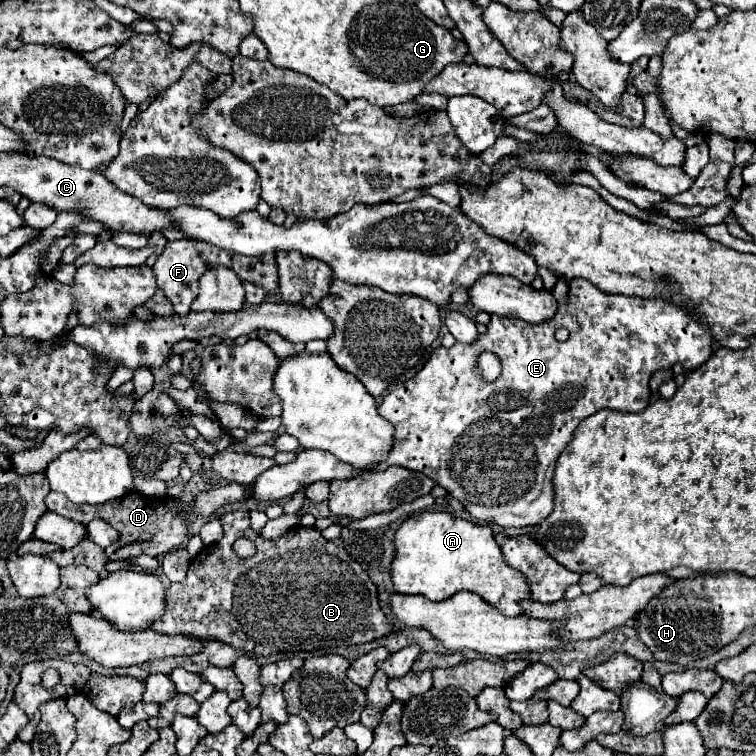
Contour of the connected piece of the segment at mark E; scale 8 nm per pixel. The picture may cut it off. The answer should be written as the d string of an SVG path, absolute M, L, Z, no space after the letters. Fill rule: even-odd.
M572 279L570 281L570 291L568 291L568 297L566 301L558 303L558 311L552 319L548 321L542 321L542 323L536 323L536 325L530 325L530 323L524 323L520 319L508 319L508 317L498 317L498 315L492 315L490 323L488 323L488 331L486 333L480 333L478 339L472 343L472 345L464 345L464 343L454 343L452 347L438 347L430 359L426 361L426 365L422 367L420 373L416 373L412 379L408 379L406 383L398 385L396 389L392 389L390 393L384 395L384 401L382 405L378 407L378 413L388 419L392 425L394 425L394 437L396 437L396 445L392 447L390 455L386 457L384 463L376 465L374 469L376 471L384 471L388 469L390 465L400 465L400 467L408 467L412 471L420 471L424 475L428 475L436 485L444 487L452 497L456 497L464 507L466 511L472 513L472 517L476 521L482 521L486 525L500 525L500 527L528 527L528 525L538 525L544 517L548 517L548 513L552 511L552 499L554 499L554 493L552 493L552 473L554 473L554 465L556 465L556 459L558 455L562 453L562 449L572 441L574 437L574 431L578 429L580 421L584 421L586 417L594 415L596 411L600 409L618 409L618 411L644 411L650 403L650 389L648 389L648 381L652 377L654 371L658 369L668 369L672 367L674 363L682 363L688 371L696 369L698 365L702 365L708 357L712 355L712 333L708 333L708 325L702 321L700 315L696 313L690 313L686 311L684 307L680 307L678 303L672 303L672 299L668 297L652 297L652 299L642 299L642 297L624 297L624 295L610 295L610 293L602 293L600 289L596 289L592 283L584 281L584 279ZM556 329L568 329L570 331L570 337L566 341L556 341L554 339L554 331ZM478 351L492 351L500 357L502 361L502 375L498 377L498 381L494 383L484 383L476 373L474 373L474 361L476 361L476 353ZM566 391L578 391L578 393L572 393L568 395L568 399L558 399L562 393ZM510 399L516 399L512 403L508 403L508 407L504 407L506 401ZM526 429L526 433L522 435L520 431Z

